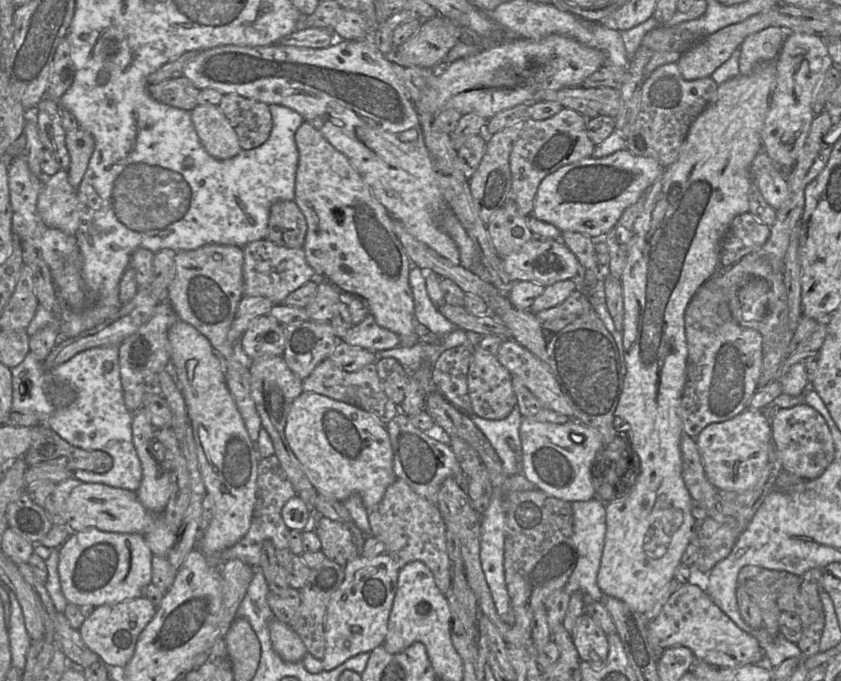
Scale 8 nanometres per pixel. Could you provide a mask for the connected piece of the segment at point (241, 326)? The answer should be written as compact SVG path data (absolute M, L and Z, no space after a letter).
M243 296L237 307L228 332L227 342L230 347L239 345L239 341L251 322L263 315L269 315L274 303L260 296Z

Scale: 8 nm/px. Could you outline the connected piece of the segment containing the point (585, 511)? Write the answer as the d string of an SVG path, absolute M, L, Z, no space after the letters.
M593 497L587 501L572 502L573 509L573 537L578 548L578 563L570 578L564 585L564 589L571 595L581 592L586 605L591 601L602 601L603 593L597 585L597 574L600 568L603 553L607 523L606 504Z

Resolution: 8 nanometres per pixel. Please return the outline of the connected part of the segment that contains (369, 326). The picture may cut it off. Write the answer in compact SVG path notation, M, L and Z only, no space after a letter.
M370 313L362 322L353 325L341 341L372 352L392 349L403 344L399 335L378 325Z

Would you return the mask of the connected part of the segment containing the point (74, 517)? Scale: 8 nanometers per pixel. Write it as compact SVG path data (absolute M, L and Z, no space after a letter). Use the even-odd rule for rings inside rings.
M71 476L56 485L51 497L54 507L73 533L96 528L105 532L141 534L152 554L159 557L166 557L176 542L176 533L167 527L163 514L151 514L139 501L136 491L85 483Z

